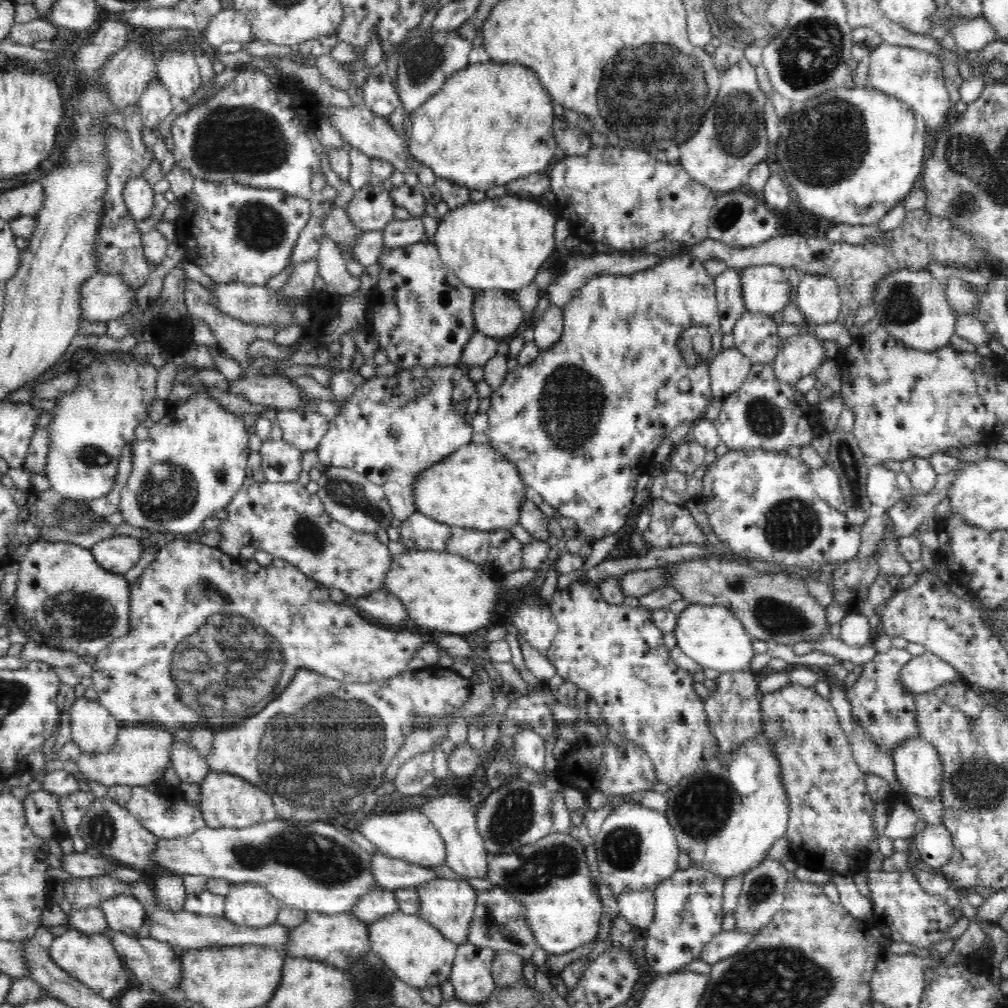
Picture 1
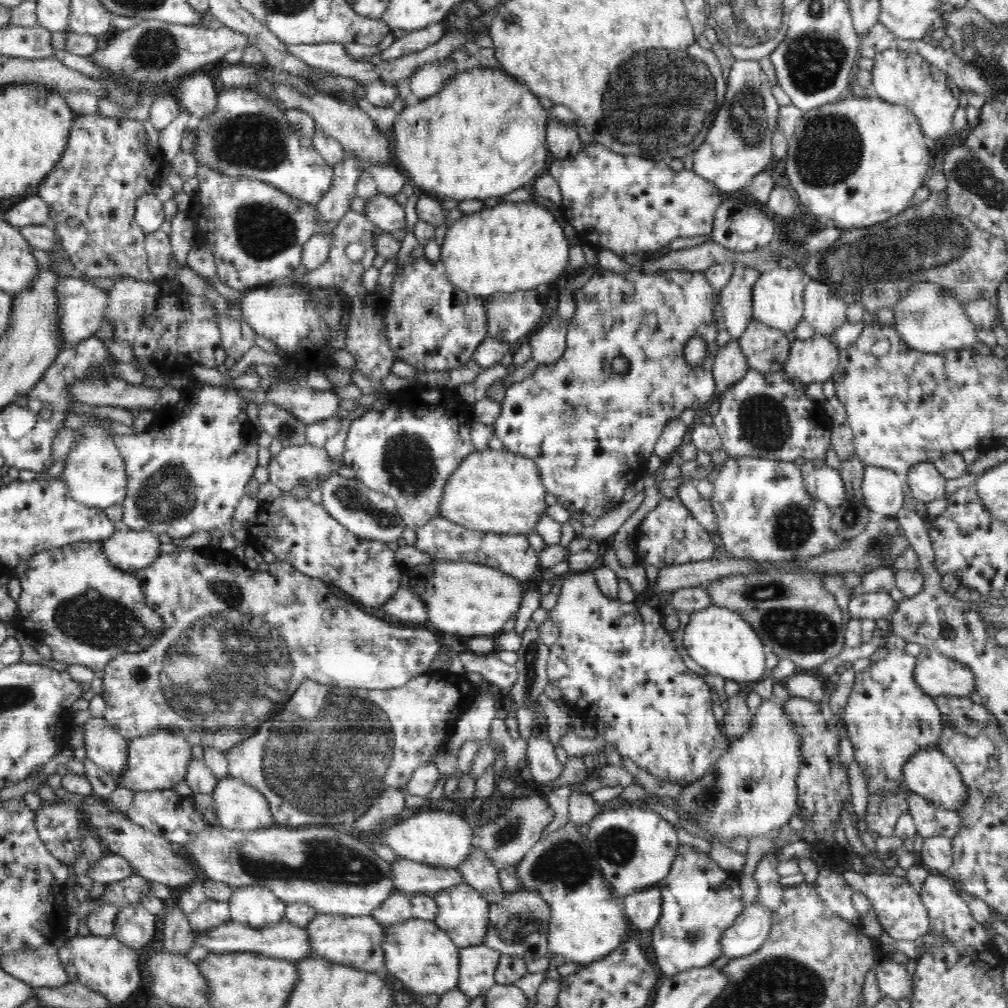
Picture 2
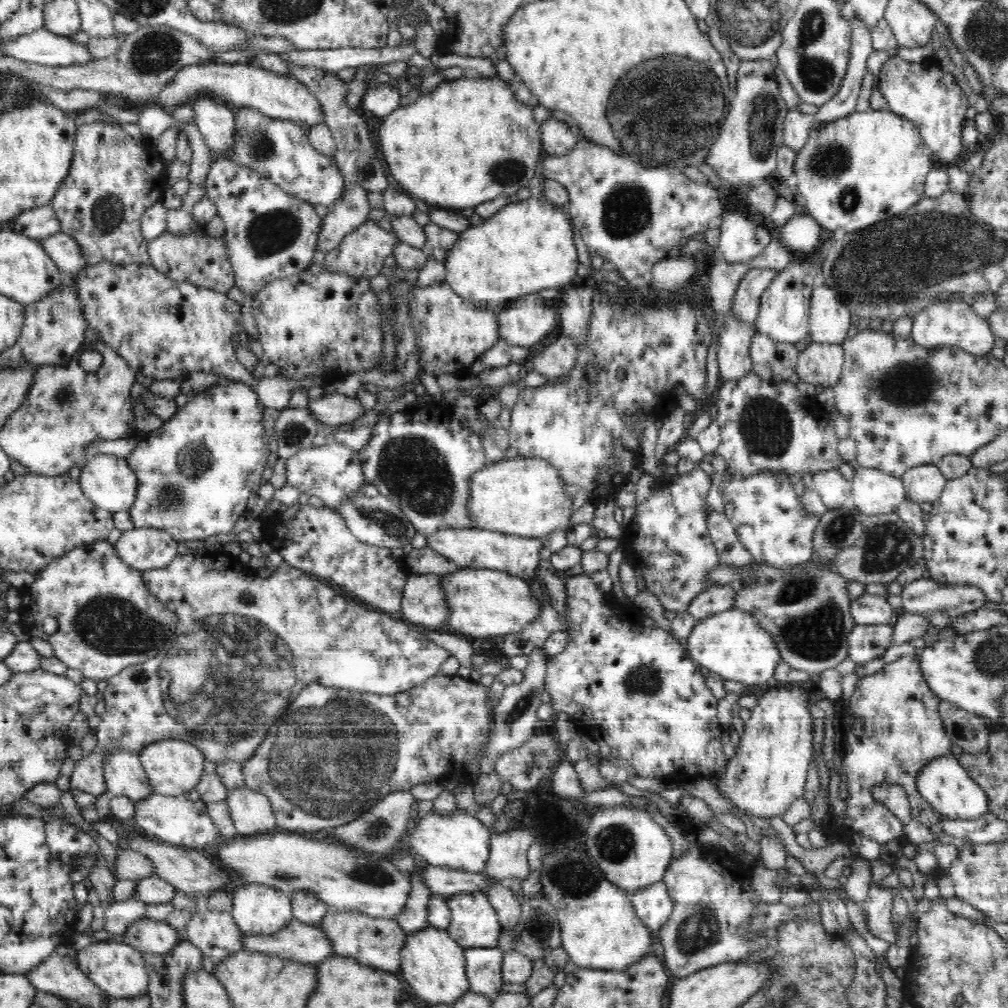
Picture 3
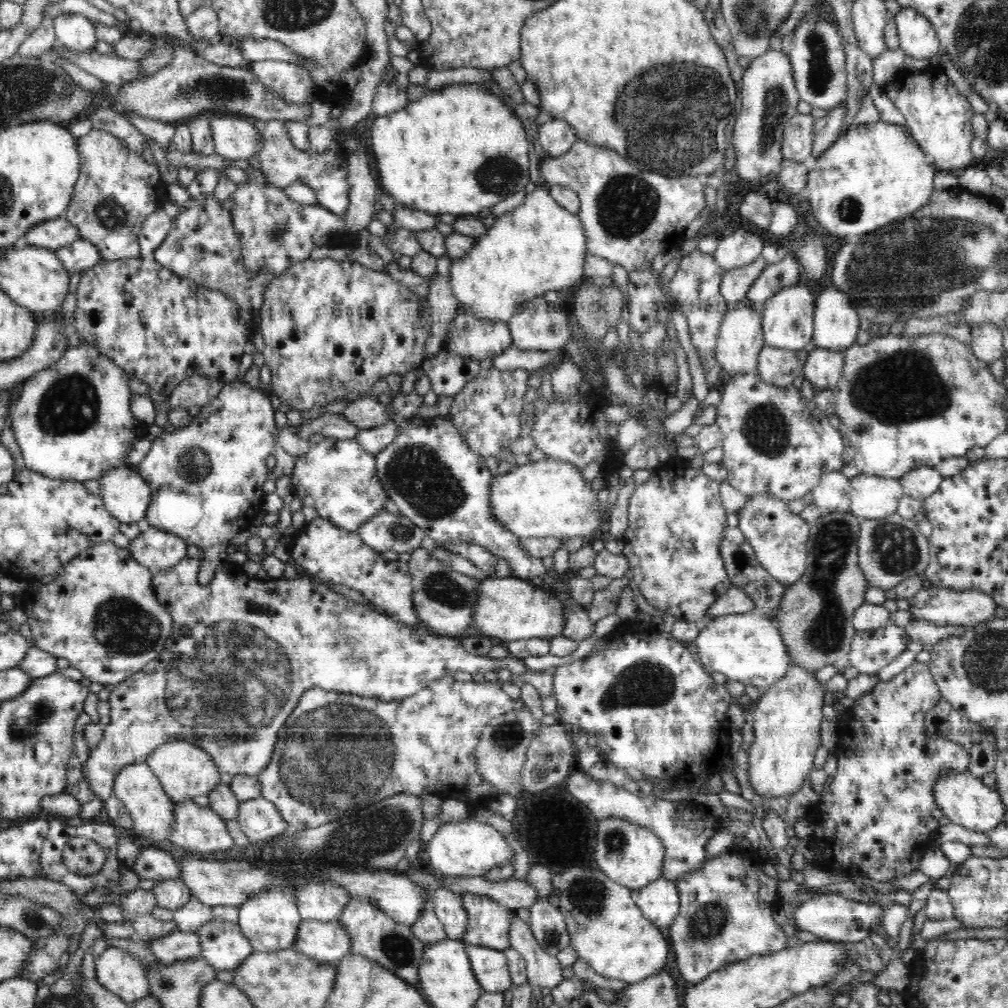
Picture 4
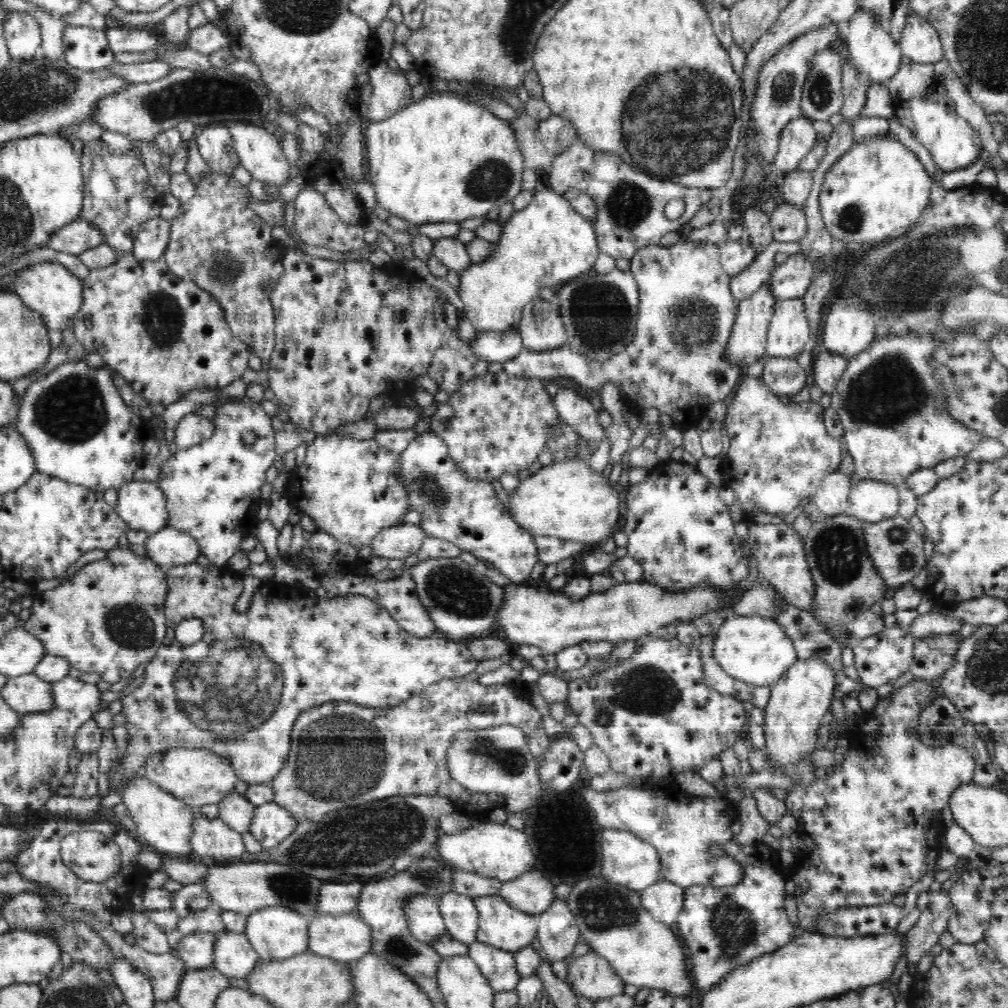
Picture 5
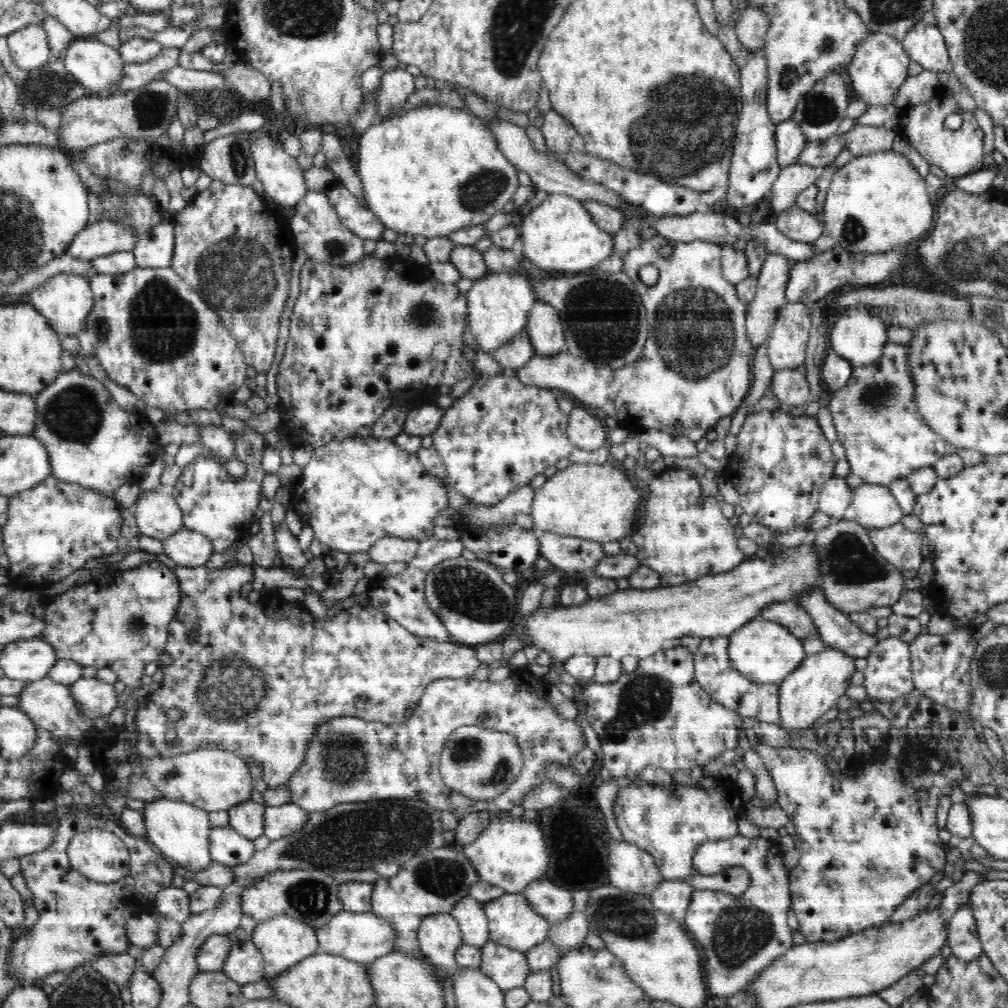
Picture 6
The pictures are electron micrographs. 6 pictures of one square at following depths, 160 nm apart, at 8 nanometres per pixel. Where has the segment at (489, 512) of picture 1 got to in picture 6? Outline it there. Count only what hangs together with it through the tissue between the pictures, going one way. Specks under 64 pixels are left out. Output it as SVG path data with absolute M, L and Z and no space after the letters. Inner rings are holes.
M611 460L604 464L574 463L558 469L541 488L535 489L530 512L534 530L602 544L618 541L635 528L640 498L644 499L636 485L632 475Z

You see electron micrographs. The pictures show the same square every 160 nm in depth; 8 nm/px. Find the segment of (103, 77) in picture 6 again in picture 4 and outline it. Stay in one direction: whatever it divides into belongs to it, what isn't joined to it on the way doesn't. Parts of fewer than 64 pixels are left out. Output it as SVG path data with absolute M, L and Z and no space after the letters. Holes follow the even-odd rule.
M62 14L56 16L54 30L57 42L66 46L71 52L94 52L98 39L94 23L82 14Z

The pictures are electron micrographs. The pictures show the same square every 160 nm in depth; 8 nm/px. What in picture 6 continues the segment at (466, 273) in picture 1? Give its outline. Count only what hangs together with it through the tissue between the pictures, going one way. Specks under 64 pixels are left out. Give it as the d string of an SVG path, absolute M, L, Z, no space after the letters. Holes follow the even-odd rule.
M549 193L540 205L528 209L517 225L521 256L534 262L545 274L573 274L597 269L600 262L613 255L612 235L593 221L581 201L567 194ZM522 271L488 272L472 284L467 291L468 324L476 344L491 356L492 352L525 330L530 309L536 301L534 292L528 289L527 276Z

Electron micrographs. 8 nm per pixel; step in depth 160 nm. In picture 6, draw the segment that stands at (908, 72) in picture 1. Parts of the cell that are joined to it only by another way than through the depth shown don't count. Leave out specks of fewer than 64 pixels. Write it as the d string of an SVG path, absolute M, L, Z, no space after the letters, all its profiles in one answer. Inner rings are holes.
M945 92L941 97L936 96L924 104L906 109L901 117L898 130L929 165L941 168L948 177L958 178L985 167L982 162L984 134L978 122L974 120L974 116L964 112L952 100L950 93ZM948 114L962 116L963 123L958 130L952 131L944 125Z

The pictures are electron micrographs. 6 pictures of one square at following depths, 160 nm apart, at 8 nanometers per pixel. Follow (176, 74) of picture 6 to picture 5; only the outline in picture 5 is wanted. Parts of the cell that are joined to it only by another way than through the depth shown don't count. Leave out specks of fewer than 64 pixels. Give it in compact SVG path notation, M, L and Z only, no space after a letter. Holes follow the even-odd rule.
M158 59L152 60L152 62L140 62L140 64L121 64L115 61L106 70L110 71L112 75L124 79L126 83L135 84L166 78L170 72L174 72L174 67L166 65Z

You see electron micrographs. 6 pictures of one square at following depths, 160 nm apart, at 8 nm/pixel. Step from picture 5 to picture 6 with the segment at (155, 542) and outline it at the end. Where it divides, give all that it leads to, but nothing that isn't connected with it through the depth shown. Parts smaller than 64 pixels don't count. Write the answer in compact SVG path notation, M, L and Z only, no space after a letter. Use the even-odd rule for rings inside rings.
M182 528L162 541L162 551L180 567L200 567L214 554L212 540L204 534Z

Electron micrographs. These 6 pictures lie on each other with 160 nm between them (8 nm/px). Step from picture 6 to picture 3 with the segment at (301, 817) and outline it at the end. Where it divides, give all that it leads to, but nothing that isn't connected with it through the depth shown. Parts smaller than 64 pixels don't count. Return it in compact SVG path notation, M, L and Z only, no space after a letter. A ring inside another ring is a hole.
M246 786L238 787L229 791L225 801L240 835L277 830L275 814L265 794Z

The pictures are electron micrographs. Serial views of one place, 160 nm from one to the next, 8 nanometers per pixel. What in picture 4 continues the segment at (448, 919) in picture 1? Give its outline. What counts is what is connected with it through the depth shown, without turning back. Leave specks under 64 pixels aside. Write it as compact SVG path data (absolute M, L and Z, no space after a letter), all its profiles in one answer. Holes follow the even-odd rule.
M464 893L462 895L462 906L468 913L466 930L461 938L463 943L501 951L510 947L508 931L511 928L511 920L516 916L514 911L502 906L493 898L474 893Z

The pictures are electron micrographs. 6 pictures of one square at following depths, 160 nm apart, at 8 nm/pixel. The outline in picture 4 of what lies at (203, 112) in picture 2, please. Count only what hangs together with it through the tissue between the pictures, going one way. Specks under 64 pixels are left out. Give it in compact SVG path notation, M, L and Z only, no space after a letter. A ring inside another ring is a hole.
M207 115L214 153L227 160L249 159L262 150L262 137L252 119L236 115Z

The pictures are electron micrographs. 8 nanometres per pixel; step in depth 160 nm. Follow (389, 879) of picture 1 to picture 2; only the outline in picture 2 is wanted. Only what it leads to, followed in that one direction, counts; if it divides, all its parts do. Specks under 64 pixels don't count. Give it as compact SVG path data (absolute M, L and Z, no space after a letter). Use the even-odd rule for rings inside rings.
M410 859L391 862L391 871L395 888L408 894L433 894L463 882L456 867L436 867Z

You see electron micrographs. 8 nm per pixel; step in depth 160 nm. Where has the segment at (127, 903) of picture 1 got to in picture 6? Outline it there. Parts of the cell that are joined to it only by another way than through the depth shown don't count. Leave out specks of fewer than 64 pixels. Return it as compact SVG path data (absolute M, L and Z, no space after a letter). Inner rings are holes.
M213 934L206 938L203 945L196 953L198 971L218 972L221 971L224 962L228 958L233 936L225 934Z

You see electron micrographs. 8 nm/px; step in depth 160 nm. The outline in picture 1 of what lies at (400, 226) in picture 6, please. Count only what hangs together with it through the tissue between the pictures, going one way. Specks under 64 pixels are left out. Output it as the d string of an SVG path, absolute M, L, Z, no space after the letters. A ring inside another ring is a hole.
M494 62L472 64L454 74L439 91L412 112L412 124L426 126L426 120L420 118L430 118L434 134L426 144L418 144L408 136L406 129L407 146L412 157L430 167L435 177L448 178L448 181L466 186L470 191L487 191L493 186L505 186L512 181L542 172L556 156L551 101L536 74L526 66Z

